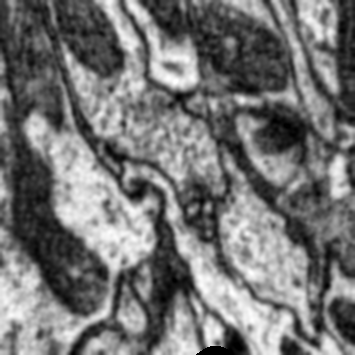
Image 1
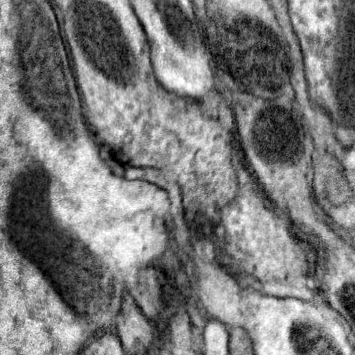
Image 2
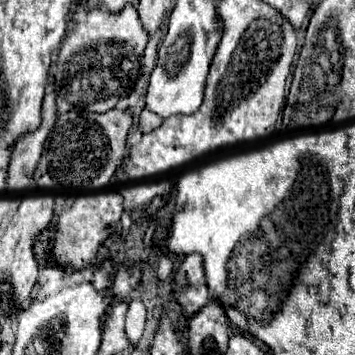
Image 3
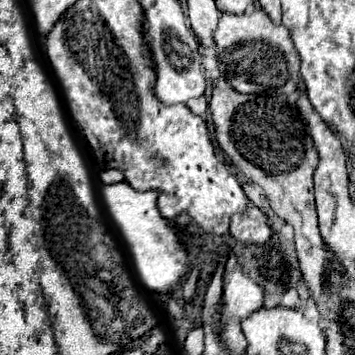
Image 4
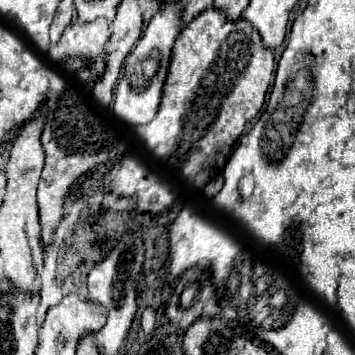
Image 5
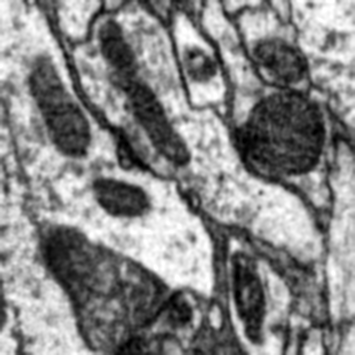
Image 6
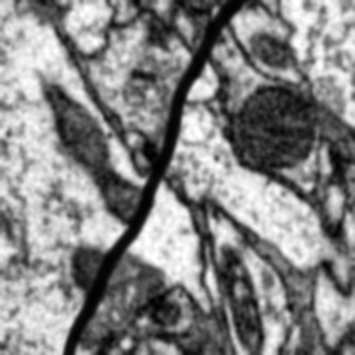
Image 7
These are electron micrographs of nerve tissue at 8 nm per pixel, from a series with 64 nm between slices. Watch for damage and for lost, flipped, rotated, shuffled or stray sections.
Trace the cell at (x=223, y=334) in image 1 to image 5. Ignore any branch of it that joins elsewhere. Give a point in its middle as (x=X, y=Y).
(x=147, y=319)

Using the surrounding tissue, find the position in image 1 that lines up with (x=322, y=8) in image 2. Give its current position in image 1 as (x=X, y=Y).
(x=329, y=18)

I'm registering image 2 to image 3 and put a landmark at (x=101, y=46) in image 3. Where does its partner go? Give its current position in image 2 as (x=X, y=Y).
(x=256, y=27)

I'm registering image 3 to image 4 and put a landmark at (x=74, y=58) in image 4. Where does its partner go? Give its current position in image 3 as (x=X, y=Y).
(x=266, y=69)

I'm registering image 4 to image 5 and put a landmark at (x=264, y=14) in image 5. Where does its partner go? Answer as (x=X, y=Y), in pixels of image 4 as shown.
(x=61, y=5)

